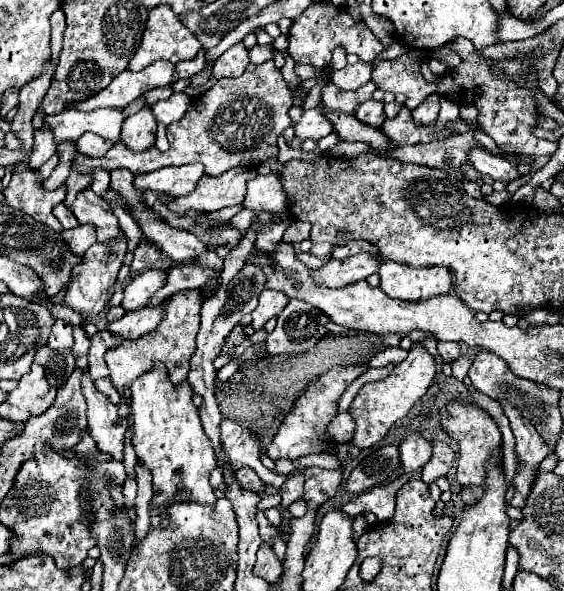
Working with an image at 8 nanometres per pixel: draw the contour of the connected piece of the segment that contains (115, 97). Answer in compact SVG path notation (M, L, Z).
M155 61L153 65L145 67L139 73L133 71L123 71L123 75L119 75L119 79L115 79L115 83L111 83L111 87L107 87L107 91L101 91L99 95L93 95L91 99L79 101L79 103L69 103L69 109L77 109L77 111L91 111L91 109L123 109L127 107L131 101L135 101L137 97L141 97L143 93L155 89L155 87L167 87L173 83L173 63L163 63L163 61Z

